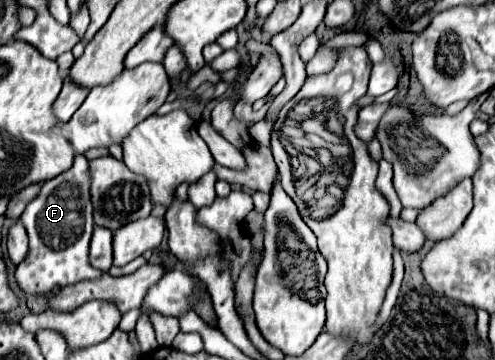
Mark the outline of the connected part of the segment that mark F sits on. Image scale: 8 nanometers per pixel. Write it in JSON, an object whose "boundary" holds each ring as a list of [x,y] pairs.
{"boundary":[[[76,155],[74,165],[58,177],[44,181],[40,195],[28,203],[18,219],[28,237],[30,249],[24,261],[16,267],[16,279],[22,291],[32,295],[50,295],[64,285],[72,285],[84,279],[100,279],[104,271],[90,267],[88,243],[92,237],[92,203],[90,203],[90,181],[88,161]]]}

